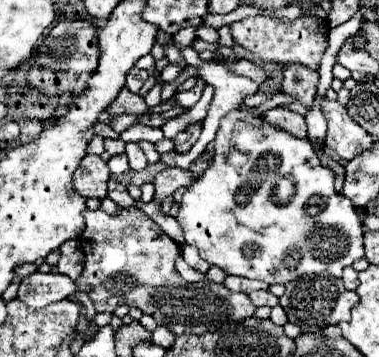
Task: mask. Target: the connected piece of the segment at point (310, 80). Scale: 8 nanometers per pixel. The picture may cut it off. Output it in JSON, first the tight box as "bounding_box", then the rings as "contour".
{"bounding_box":[282,62,318,108],"contour":[[[296,62],[286,64],[284,80],[282,80],[284,94],[294,96],[298,102],[302,102],[310,108],[314,102],[316,84],[318,84],[318,72],[310,70],[308,66],[304,68],[302,64],[296,64]]]}

